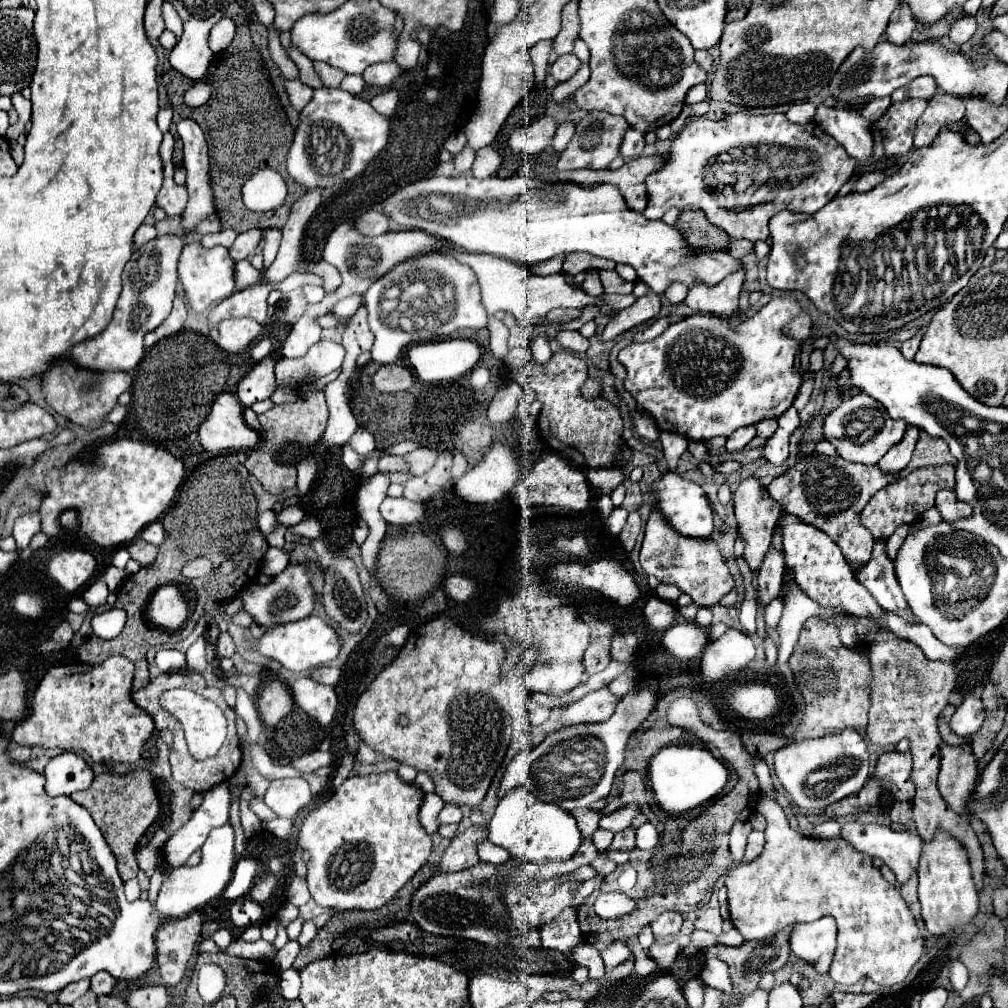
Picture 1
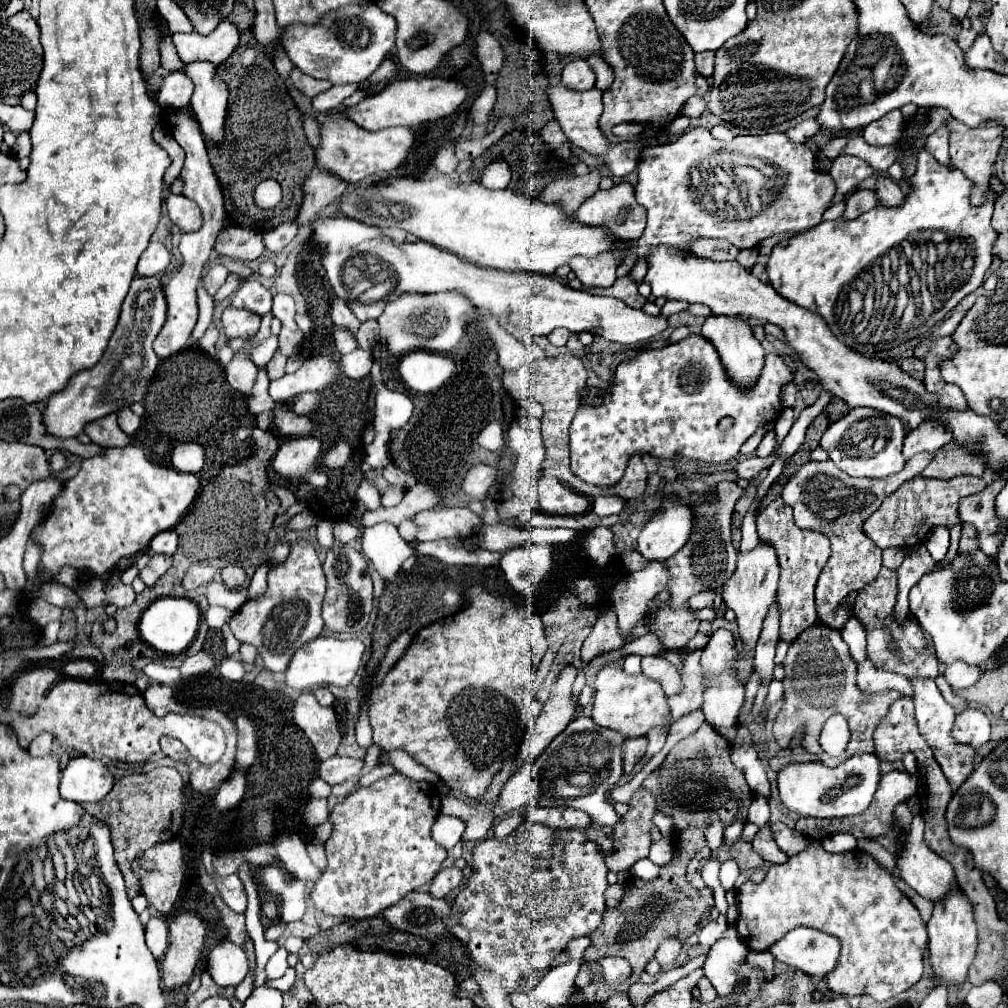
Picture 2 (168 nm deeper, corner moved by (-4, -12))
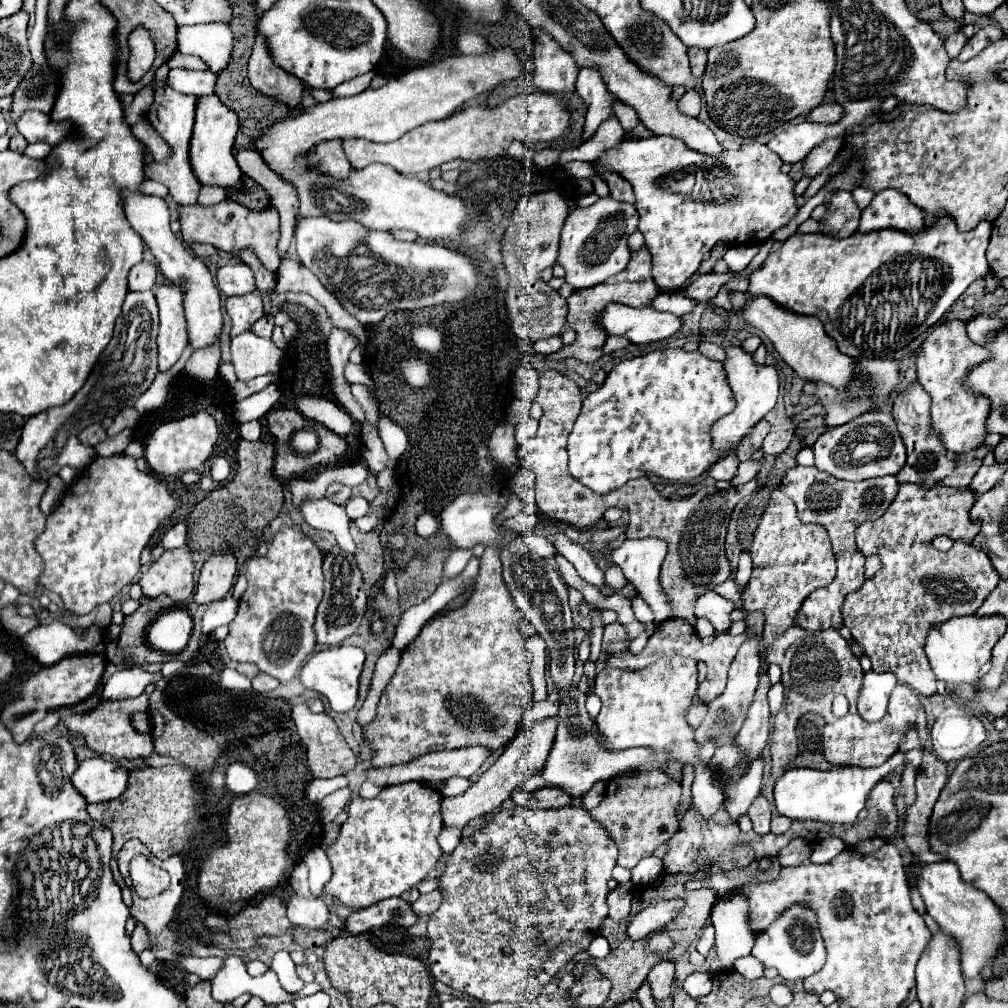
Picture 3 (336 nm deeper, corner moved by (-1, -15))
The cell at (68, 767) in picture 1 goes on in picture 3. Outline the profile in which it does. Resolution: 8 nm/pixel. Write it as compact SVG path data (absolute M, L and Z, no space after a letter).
M102 756L82 760L72 776L72 784L78 792L86 794L88 802L106 802L124 794L128 786L128 770Z

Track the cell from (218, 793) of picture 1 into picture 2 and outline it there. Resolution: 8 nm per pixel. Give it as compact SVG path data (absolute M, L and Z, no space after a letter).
M235 771L227 783L221 785L221 789L217 791L215 795L215 811L217 813L225 813L225 811L231 811L235 809L241 799L243 799L243 793L245 793L245 775L241 771Z

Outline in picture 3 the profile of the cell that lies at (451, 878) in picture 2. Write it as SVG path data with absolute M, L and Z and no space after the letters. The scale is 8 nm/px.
M438 890L420 896L420 898L412 904L412 912L414 912L416 916L430 916L430 914L438 908L440 898L442 898L442 894L440 894Z

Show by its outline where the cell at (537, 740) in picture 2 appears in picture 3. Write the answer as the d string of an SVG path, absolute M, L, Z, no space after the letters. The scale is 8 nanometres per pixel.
M546 718L542 722L536 722L532 730L522 730L504 748L502 756L492 764L492 768L478 778L478 782L474 782L464 794L442 800L442 810L440 810L442 812L442 826L446 826L446 828L466 828L468 822L500 808L502 802L506 798L510 798L514 788L518 788L526 778L530 778L538 770L542 770L542 766L546 764L546 758L550 754L550 748L554 744L554 736L556 736L556 720L554 718Z

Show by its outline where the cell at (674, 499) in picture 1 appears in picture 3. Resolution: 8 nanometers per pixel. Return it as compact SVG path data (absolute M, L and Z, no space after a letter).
M642 538L642 540L624 540L624 544L620 548L614 548L610 550L608 554L604 554L602 558L606 562L612 562L614 566L618 566L626 580L636 588L640 590L640 596L644 598L644 602L652 608L654 612L654 622L664 622L672 616L672 606L668 604L668 594L662 592L660 588L660 566L662 566L662 560L666 556L666 542L664 540L658 540L658 538Z

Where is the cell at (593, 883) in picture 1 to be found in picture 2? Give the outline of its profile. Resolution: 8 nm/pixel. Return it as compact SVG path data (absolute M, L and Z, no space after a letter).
M615 883L615 885L609 885L604 896L606 906L615 907L615 905L621 901L621 897L623 897L623 887L621 887L619 883Z

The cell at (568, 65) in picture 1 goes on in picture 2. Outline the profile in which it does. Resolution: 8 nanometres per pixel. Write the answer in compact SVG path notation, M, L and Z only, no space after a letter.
M579 59L579 61L569 63L563 69L561 81L569 89L577 89L577 91L593 89L595 87L595 73L591 71L591 67L589 67L589 63L585 59Z

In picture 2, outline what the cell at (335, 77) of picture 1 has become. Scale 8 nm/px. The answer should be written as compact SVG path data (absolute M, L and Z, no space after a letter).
M293 67L293 69L291 69L289 79L293 81L293 85L295 85L295 87L305 95L305 97L315 97L315 95L319 95L321 91L331 89L331 83L329 83L329 81L313 79L313 77L309 77L309 75L301 73L297 67Z

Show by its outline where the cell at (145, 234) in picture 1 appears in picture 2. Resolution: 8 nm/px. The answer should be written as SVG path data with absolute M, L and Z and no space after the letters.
M151 241L137 263L137 275L159 275L169 265L169 251L163 243Z

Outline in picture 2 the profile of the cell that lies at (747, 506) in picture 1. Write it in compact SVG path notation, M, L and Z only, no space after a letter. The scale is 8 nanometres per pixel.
M759 541L759 545L753 547L751 551L739 553L737 569L735 569L733 577L723 585L723 601L737 615L739 635L741 635L741 641L745 643L745 649L747 649L739 661L739 677L743 683L749 679L749 675L753 671L753 663L751 663L753 661L753 645L761 633L765 613L767 613L769 605L775 601L777 579L779 579L779 563L777 563L775 547L767 545L765 541Z

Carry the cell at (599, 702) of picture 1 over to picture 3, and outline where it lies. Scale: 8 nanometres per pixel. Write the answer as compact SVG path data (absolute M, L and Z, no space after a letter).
M674 656L660 658L642 670L618 670L604 668L596 674L594 692L602 700L602 710L596 718L598 730L604 738L608 752L622 752L634 746L648 746L652 750L666 750L668 760L680 764L692 764L696 770L692 798L694 810L702 816L712 816L722 808L724 794L712 784L712 770L698 756L698 742L694 740L694 728L686 722L686 712L692 706L698 688L698 664L692 658Z

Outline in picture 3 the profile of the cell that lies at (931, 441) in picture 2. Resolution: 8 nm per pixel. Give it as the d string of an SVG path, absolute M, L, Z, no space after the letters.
M960 320L944 322L936 326L928 338L922 342L922 352L918 354L918 376L922 388L932 398L932 424L934 430L942 432L942 440L946 440L946 448L954 454L970 452L986 444L986 420L990 414L990 400L978 392L972 392L964 386L966 372L970 372L976 364L990 360L992 354L986 348L978 348L970 344L966 336L966 324Z

